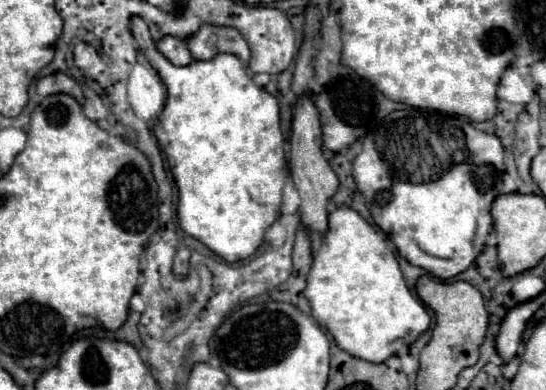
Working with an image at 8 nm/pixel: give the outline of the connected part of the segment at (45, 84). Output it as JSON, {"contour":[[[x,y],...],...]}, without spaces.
{"contour":[[[55,72],[55,74],[39,78],[39,82],[37,82],[37,94],[49,96],[49,94],[59,94],[59,92],[65,92],[65,94],[73,96],[81,104],[85,100],[83,92],[81,92],[81,86],[71,76],[63,74],[63,72]]]}

